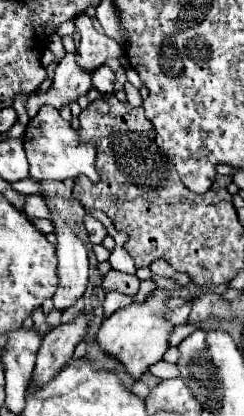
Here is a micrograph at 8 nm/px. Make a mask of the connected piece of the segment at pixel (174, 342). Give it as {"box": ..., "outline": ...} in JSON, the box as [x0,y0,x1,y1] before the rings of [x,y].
{"box":[169,323,200,347],"outline":[[[200,323],[176,326],[169,338],[169,347],[178,346],[191,332],[200,326]]]}

